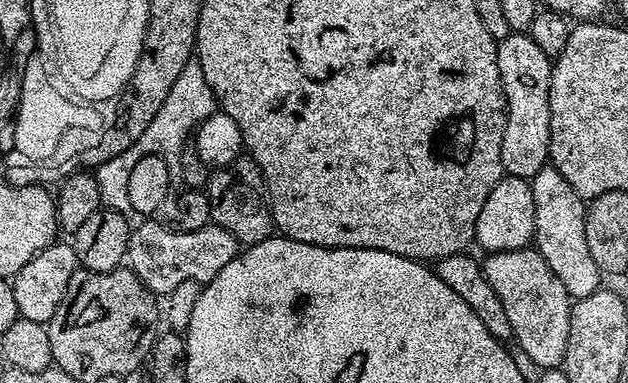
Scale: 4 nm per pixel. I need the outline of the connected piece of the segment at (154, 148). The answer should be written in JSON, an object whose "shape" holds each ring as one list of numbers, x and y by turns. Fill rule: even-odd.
{"shape":[[192,59,181,70,180,75,176,79,176,84,169,90,169,95,165,98,164,104,153,115,152,121,145,127,145,131,140,138,128,149,120,152,112,161,102,163,95,170,94,174,97,177,97,185,100,186,103,206,107,210,120,212,125,215,133,212,128,194,128,184,134,166,142,157,150,155,160,156,164,159,166,167,168,167,170,177,172,179,179,178,183,149,188,144,191,135,206,118,215,113,217,107,217,99,203,77,202,67,199,66,197,60]]}

